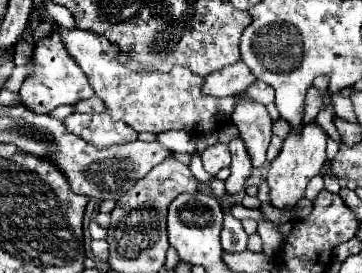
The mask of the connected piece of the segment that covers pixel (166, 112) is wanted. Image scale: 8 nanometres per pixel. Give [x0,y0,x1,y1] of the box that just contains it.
[54,26,242,134]

